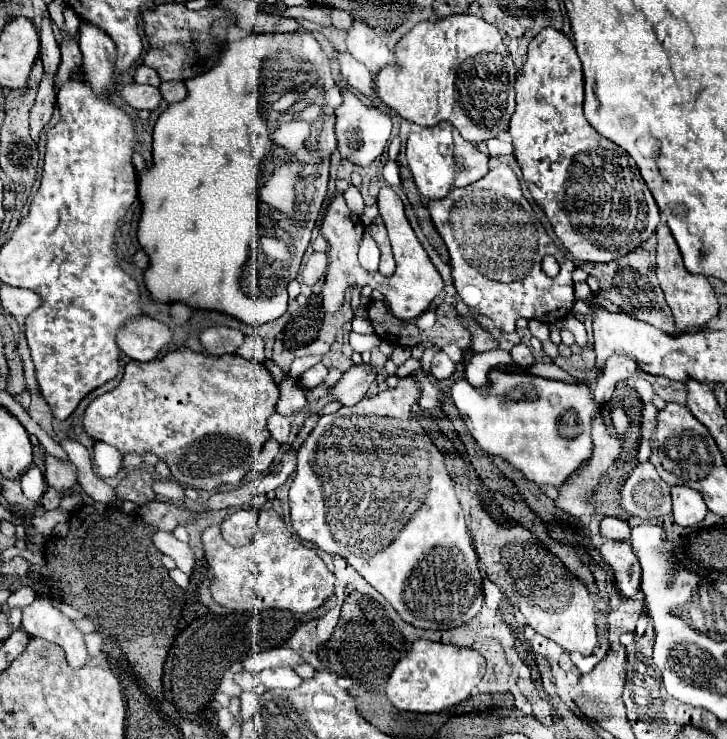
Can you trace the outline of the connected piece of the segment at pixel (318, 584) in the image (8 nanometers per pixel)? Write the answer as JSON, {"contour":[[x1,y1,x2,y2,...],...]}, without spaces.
{"contour":[[274,509,258,511,256,533,248,545,232,547,222,539,220,527,208,527,202,533,202,547,212,569,212,601,232,611,288,609,292,613,308,613,334,593,334,573,328,571,312,547,292,537]]}

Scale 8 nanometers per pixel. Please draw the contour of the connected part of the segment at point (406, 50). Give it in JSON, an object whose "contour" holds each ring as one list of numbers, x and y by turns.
{"contour":[[464,13,438,21,422,21,396,43,394,55,398,67,388,65,380,69,374,77,374,83,384,103,388,103,388,107,392,107,406,121,422,127,450,121,466,141,482,143,498,137,502,131,508,131,508,123,514,113,516,65,504,49,506,45,500,31,494,25,486,23,482,17]]}

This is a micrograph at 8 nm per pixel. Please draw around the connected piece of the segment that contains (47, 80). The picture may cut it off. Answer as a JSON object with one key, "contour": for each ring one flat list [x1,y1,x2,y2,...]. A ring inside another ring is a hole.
{"contour":[[44,75,36,101,30,109,30,135,38,143,40,141,40,131,48,125,52,111,56,105,56,95,54,95,54,75]]}

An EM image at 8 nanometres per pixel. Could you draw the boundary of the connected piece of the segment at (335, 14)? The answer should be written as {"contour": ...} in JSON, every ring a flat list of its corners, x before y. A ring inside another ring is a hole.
{"contour":[[332,9,332,25,334,25,336,29,348,31,350,25,352,25,352,17,342,9]]}

